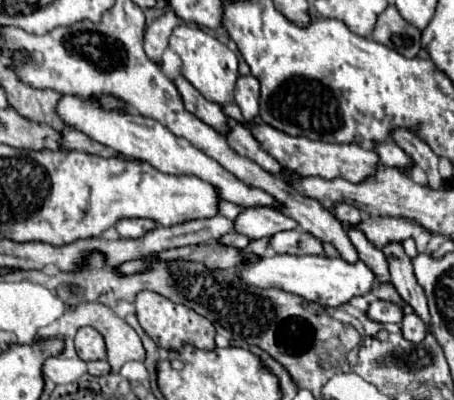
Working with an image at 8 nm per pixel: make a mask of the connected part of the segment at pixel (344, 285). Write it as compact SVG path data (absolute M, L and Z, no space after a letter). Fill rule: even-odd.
M273 255L261 257L255 263L245 263L241 269L241 279L249 285L257 287L277 287L289 293L295 293L307 301L315 301L319 305L341 307L349 303L353 297L367 295L377 285L377 277L361 259L357 263L345 263L341 257L327 257L327 255Z

